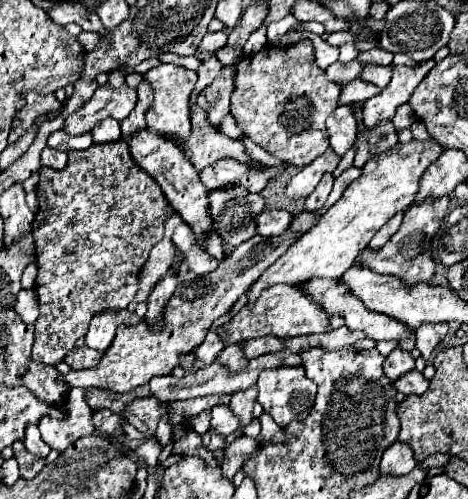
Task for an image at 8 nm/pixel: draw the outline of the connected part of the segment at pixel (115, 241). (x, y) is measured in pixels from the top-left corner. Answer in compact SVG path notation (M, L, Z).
M115 141L115 143L105 143L105 145L93 145L89 147L89 151L75 151L75 153L69 153L69 163L67 163L67 169L65 171L53 171L53 169L45 169L41 167L39 171L39 185L37 185L37 197L39 197L39 211L35 215L35 221L33 221L33 239L35 239L35 263L37 263L37 281L35 281L35 293L37 293L37 301L39 301L39 317L35 321L35 343L33 343L33 361L37 363L43 363L43 365L57 365L63 361L63 357L75 347L75 341L79 337L83 337L87 333L87 327L89 327L89 321L101 313L101 311L107 311L107 309L125 309L135 293L137 293L137 287L139 287L139 273L141 273L141 267L143 263L147 261L149 257L149 251L163 239L163 225L165 221L175 213L161 187L157 185L157 181L145 173L143 169L137 167L137 163L131 159L131 153L129 153L129 147L125 141Z

